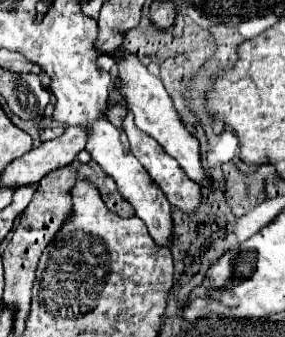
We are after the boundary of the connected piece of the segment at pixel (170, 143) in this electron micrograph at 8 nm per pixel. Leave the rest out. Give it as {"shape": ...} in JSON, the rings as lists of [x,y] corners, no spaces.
{"shape":[[[125,51],[125,61],[117,59],[119,65],[119,75],[117,75],[117,83],[121,87],[121,93],[127,97],[127,109],[133,111],[135,115],[135,125],[145,131],[147,135],[151,135],[173,159],[179,161],[181,169],[187,173],[189,179],[193,179],[195,183],[199,183],[201,187],[211,187],[211,179],[207,177],[207,173],[203,171],[203,161],[201,161],[201,151],[199,151],[199,139],[185,127],[181,115],[177,113],[173,99],[169,97],[167,89],[163,87],[159,77],[153,77],[145,65],[141,65],[141,61],[131,55],[129,51]]]}

